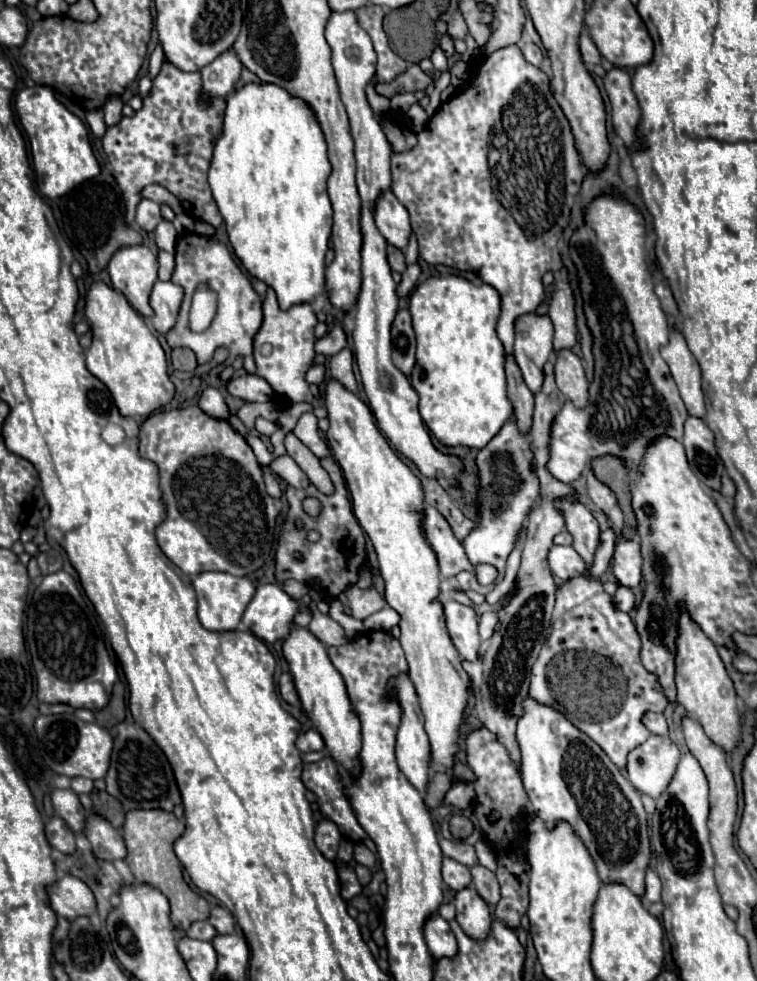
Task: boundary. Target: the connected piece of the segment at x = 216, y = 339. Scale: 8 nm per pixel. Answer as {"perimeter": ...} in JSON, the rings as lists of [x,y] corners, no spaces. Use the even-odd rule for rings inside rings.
{"perimeter":[[[182,234],[178,240],[178,246],[176,246],[176,270],[172,274],[172,282],[184,288],[184,302],[182,302],[176,326],[166,334],[170,348],[190,348],[196,354],[198,364],[206,364],[212,360],[214,350],[218,346],[226,346],[230,350],[230,356],[226,358],[224,364],[216,366],[214,372],[222,372],[226,366],[230,366],[236,360],[236,356],[252,354],[254,336],[262,326],[262,300],[256,294],[256,290],[252,288],[246,274],[236,266],[228,248],[222,242],[218,242],[216,238],[210,238],[210,236],[206,238],[206,236],[198,236],[198,234]],[[200,284],[206,284],[206,286],[210,286],[210,290],[216,292],[218,312],[216,312],[216,318],[212,320],[210,328],[196,334],[196,332],[190,332],[190,328],[188,328],[188,310],[190,310],[192,294],[196,292],[196,288]]]}

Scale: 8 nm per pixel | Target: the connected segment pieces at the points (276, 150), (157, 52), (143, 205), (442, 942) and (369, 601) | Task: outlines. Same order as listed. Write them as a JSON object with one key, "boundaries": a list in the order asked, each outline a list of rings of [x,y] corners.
{"boundaries":[[[[248,82],[226,98],[224,126],[214,146],[208,184],[226,222],[236,256],[254,278],[274,288],[282,310],[312,302],[324,292],[324,256],[332,232],[332,204],[326,192],[330,172],[332,166],[322,128],[314,118],[314,110],[310,110],[302,98],[294,98],[286,94],[282,86],[270,82]]],[[[157,43],[156,48],[153,53],[149,57],[149,76],[153,80],[155,78],[154,75],[158,74],[161,66],[165,60],[165,55],[160,43]]],[[[140,200],[138,208],[136,208],[136,224],[140,224],[142,230],[152,232],[160,220],[162,220],[160,206],[152,200]]],[[[434,914],[424,922],[424,936],[426,936],[426,944],[432,952],[434,958],[442,958],[442,956],[454,956],[458,946],[456,946],[456,938],[450,930],[450,924]]],[[[356,584],[350,586],[346,592],[346,598],[348,598],[348,606],[350,606],[350,612],[352,612],[352,618],[358,618],[358,620],[366,620],[370,614],[378,612],[384,602],[380,598],[380,594],[370,588],[370,590],[360,590]]]]}

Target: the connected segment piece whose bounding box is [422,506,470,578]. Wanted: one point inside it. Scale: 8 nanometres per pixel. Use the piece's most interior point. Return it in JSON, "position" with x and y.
{"position":[452,559]}

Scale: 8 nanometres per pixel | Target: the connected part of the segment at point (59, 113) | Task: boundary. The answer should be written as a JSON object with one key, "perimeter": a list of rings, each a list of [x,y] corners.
{"perimeter":[[[48,86],[24,88],[15,98],[15,111],[25,132],[32,154],[35,181],[39,192],[48,198],[58,198],[100,174],[100,166],[94,158],[88,130],[80,118],[68,112],[52,94]]]}

